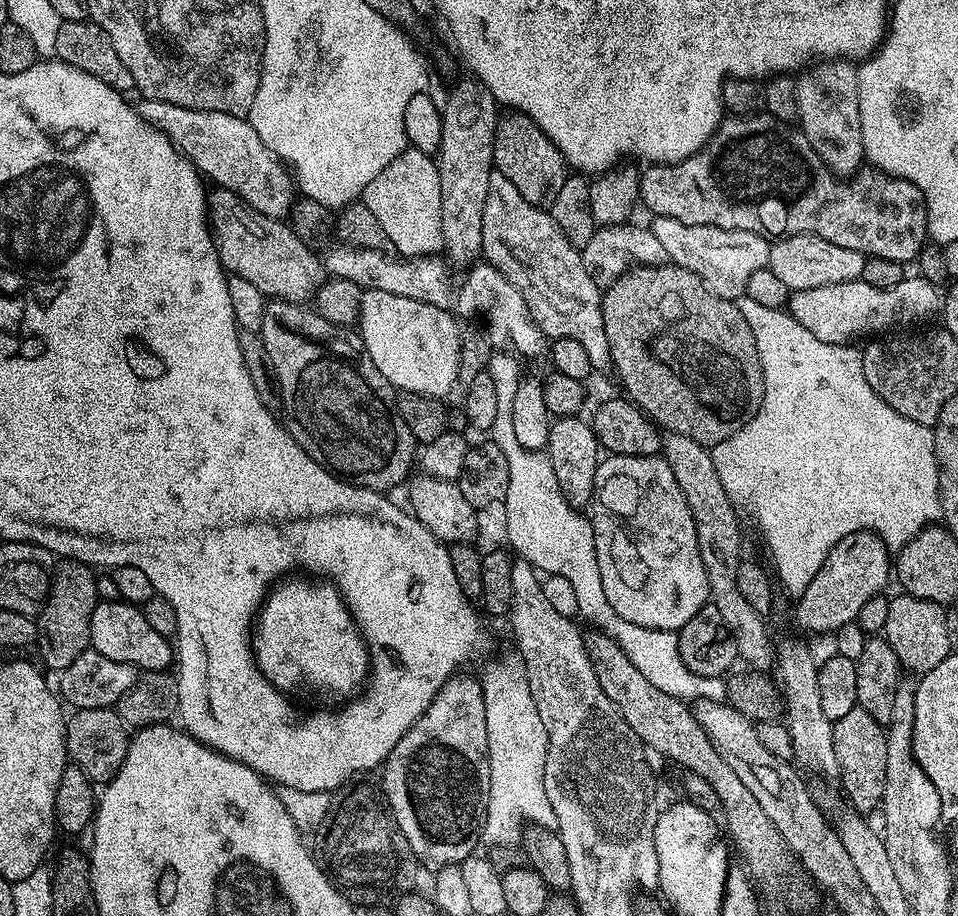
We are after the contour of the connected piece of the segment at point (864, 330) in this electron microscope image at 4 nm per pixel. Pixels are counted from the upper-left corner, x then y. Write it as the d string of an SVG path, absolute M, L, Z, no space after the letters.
M919 274L909 275L902 282L887 286L867 284L861 278L792 292L786 308L799 324L814 334L814 338L831 344L848 344L855 336L868 338L873 334L884 334L895 324L912 324L923 316L932 316L935 312L937 315L942 308L942 292Z

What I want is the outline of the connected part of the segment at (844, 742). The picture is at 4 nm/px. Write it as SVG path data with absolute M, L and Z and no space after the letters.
M856 707L838 718L832 725L834 734L835 767L840 768L840 780L844 783L844 792L852 802L851 807L861 814L874 813L881 807L883 791L886 789L886 742L888 741L885 729L865 708Z

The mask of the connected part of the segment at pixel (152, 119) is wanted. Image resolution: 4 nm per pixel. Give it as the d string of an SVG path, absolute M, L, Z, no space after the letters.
M141 99L139 103L141 121L163 132L173 146L180 149L184 157L195 165L199 173L209 181L213 180L213 185L229 188L263 216L278 220L291 213L294 203L293 173L270 150L266 150L262 138L258 138L258 130L254 130L254 126L245 117L190 110L186 106L174 106L161 100Z

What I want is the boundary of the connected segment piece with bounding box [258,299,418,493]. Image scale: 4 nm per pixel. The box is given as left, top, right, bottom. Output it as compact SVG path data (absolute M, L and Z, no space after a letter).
M269 299L264 306L264 321L258 329L260 337L264 339L266 346L266 354L268 355L268 366L274 377L275 387L278 389L278 400L284 404L284 416L282 415L282 423L284 429L292 435L294 442L298 442L298 446L302 446L302 450L306 450L306 454L310 454L310 458L314 458L323 464L329 472L337 475L342 480L347 480L350 484L357 484L360 488L369 488L375 492L387 493L388 488L392 488L395 484L403 485L409 474L413 471L414 461L418 456L418 442L410 434L410 426L406 426L406 422L402 422L402 418L396 412L397 389L393 388L391 382L378 371L374 366L372 359L364 351L359 339L355 335L347 336L344 330L337 325L326 322L326 318L322 318L315 310L309 310L307 307L299 304L292 304L288 300Z

